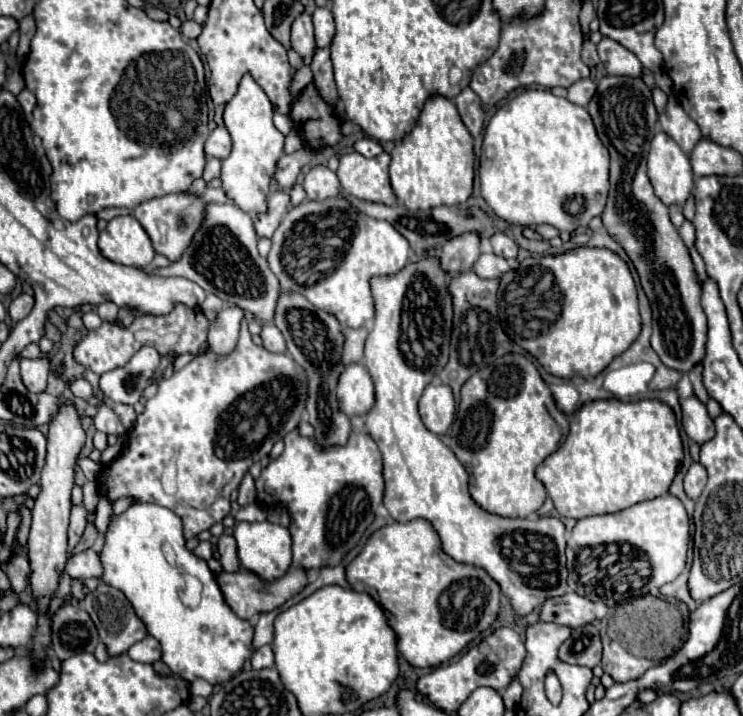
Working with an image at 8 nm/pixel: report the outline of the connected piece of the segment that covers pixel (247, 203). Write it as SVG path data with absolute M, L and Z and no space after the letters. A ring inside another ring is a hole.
M244 75L234 99L226 105L224 123L232 135L232 153L222 161L222 191L246 213L266 213L268 193L274 181L274 171L278 159L284 155L284 135L272 123L272 103L258 83Z

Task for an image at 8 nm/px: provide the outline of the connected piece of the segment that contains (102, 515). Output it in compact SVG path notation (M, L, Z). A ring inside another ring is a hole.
M104 495L104 497L100 499L100 503L98 503L96 519L94 519L94 523L96 523L98 531L100 531L100 535L106 531L108 521L110 521L110 515L112 515L112 501L110 501L110 499L106 499L106 495Z

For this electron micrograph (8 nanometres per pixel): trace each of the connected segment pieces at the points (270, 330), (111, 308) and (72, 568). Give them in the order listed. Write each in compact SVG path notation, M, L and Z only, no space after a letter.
M268 323L262 329L260 337L262 337L262 347L266 351L270 351L270 353L286 353L286 341L284 341L282 333L278 331L278 327L274 323Z
M106 301L106 303L98 305L96 311L98 311L98 315L100 315L102 319L106 319L106 321L110 321L110 323L118 323L118 307L116 307L114 303Z
M86 549L82 553L70 555L66 561L64 571L74 579L88 579L88 577L100 577L102 575L102 563L94 549Z

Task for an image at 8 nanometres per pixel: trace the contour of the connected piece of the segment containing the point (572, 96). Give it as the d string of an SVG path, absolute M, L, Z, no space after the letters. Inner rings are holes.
M578 79L578 83L572 83L568 87L568 101L586 107L596 91L596 83L592 79Z

